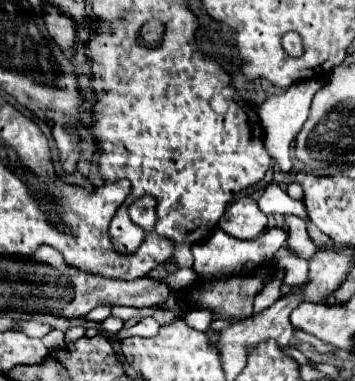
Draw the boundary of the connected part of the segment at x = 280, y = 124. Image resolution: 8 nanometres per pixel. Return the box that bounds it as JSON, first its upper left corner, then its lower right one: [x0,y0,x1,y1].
[257,80,323,172]

